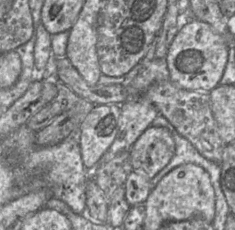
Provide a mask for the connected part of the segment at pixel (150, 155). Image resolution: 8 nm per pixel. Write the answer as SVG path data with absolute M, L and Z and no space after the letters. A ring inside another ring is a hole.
M148 127L129 150L135 171L152 179L172 159L175 142L168 129Z

